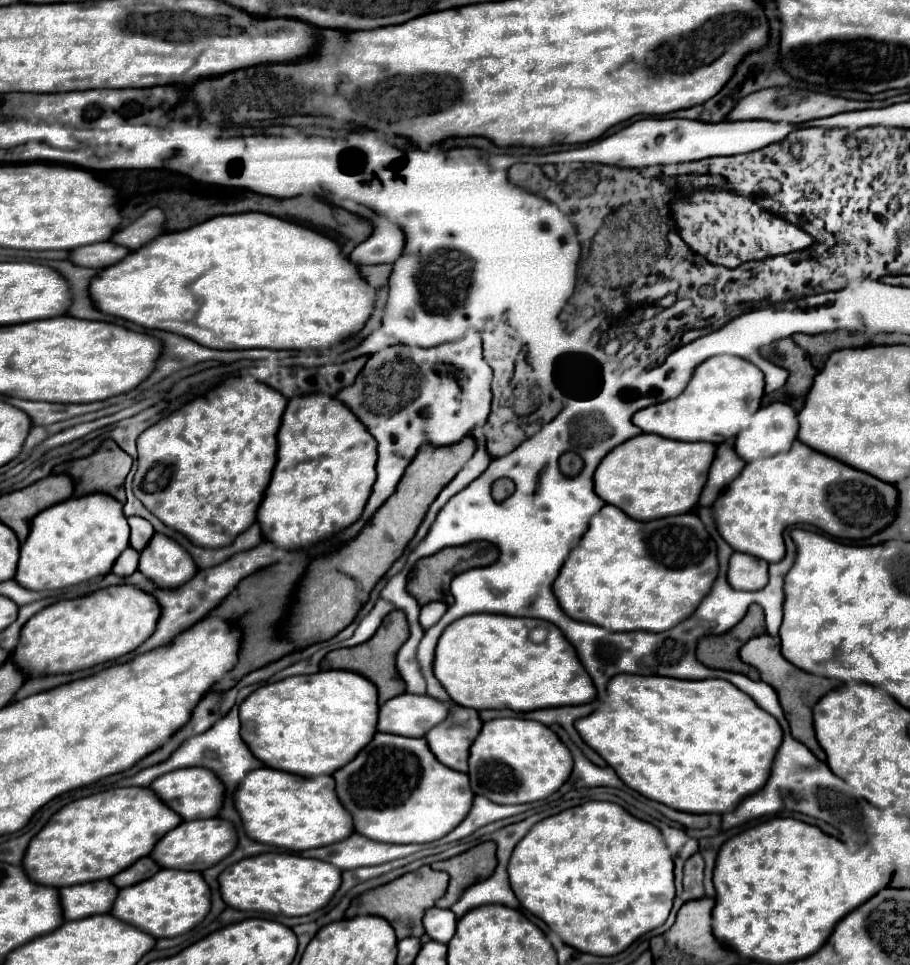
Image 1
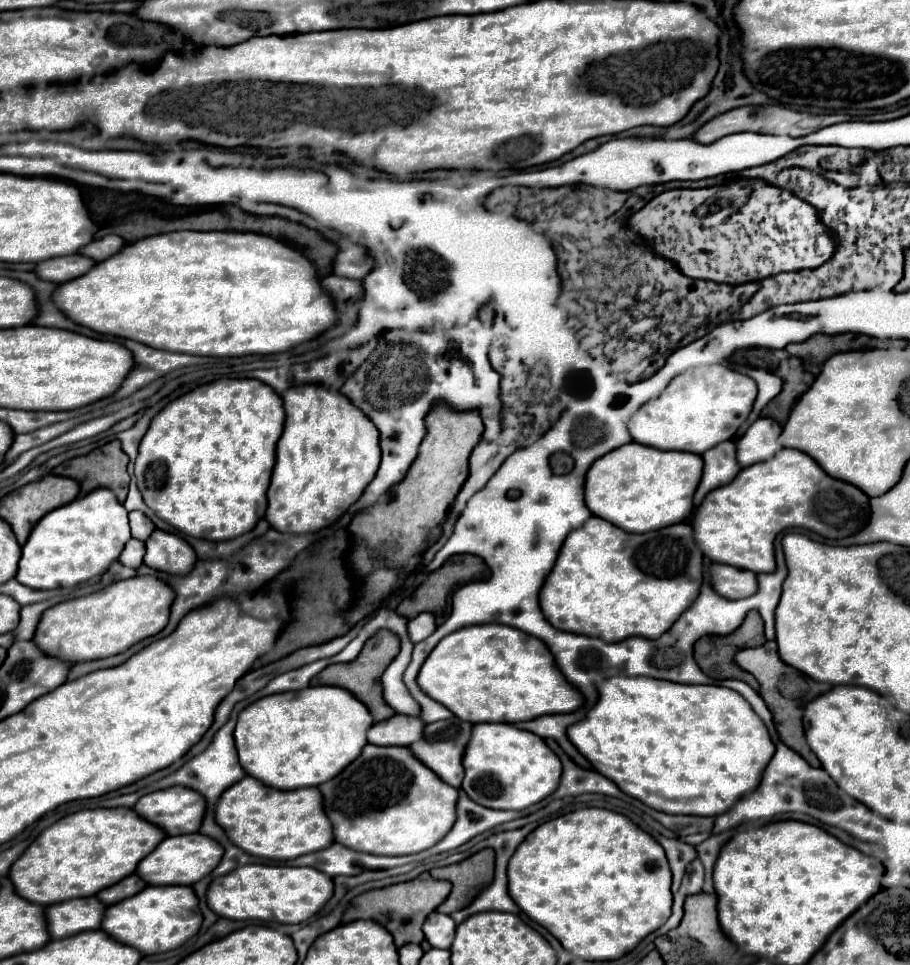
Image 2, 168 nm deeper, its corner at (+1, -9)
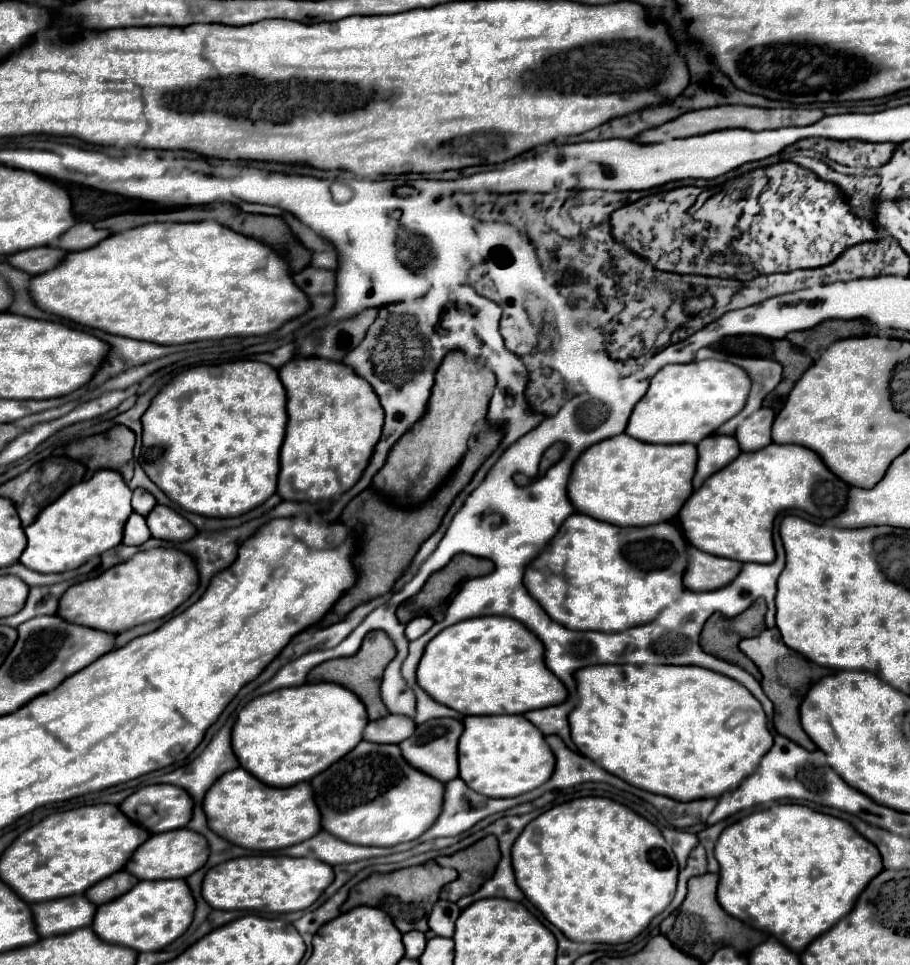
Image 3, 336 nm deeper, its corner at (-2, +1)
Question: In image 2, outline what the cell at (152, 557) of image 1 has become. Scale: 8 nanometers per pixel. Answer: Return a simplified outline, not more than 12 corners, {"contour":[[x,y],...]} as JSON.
{"contour":[[156,529],[144,563],[186,575],[196,553],[182,537]]}

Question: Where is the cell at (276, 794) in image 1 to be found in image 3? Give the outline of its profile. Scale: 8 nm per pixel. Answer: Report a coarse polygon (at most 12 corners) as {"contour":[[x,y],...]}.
{"contour":[[243,767],[203,799],[213,833],[253,851],[321,829],[309,783],[275,789]]}

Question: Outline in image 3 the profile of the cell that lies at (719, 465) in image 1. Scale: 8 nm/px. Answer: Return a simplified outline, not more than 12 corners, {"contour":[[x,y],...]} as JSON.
{"contour":[[711,435],[697,445],[693,487],[741,453],[731,435]]}

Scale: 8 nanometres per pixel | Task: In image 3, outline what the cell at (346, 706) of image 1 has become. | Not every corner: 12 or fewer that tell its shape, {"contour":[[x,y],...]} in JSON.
{"contour":[[335,683],[249,701],[233,725],[243,769],[309,781],[361,741],[365,705]]}

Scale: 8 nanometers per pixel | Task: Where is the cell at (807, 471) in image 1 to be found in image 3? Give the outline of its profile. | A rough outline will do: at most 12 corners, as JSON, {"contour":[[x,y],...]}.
{"contour":[[801,445],[713,473],[679,511],[709,555],[771,563],[785,509],[835,517],[849,485]]}

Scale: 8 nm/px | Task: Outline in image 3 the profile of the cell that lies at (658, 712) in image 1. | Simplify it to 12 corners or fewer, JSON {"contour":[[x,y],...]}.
{"contour":[[705,667],[575,671],[579,753],[675,801],[721,797],[773,745]]}

